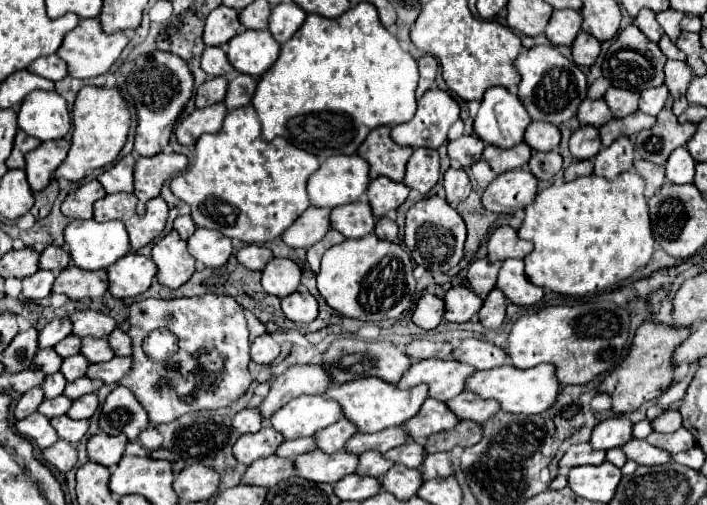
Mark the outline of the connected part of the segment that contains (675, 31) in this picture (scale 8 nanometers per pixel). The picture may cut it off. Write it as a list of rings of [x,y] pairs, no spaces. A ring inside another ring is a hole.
[[[666,9],[666,11],[660,11],[660,13],[656,13],[656,21],[660,23],[660,27],[664,29],[664,33],[672,39],[672,41],[676,41],[678,39],[678,35],[680,35],[680,19],[684,17],[684,13],[682,11],[674,11],[674,9]]]

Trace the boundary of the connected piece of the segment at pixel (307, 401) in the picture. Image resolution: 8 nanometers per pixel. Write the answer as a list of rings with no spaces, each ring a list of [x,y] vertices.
[[[300,395],[278,409],[270,423],[284,439],[300,439],[314,435],[318,429],[332,425],[340,417],[342,411],[336,401],[330,401],[324,395]]]

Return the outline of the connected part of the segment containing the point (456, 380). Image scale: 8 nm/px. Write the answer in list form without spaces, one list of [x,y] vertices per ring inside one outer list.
[[[424,359],[414,361],[396,383],[398,389],[410,389],[414,385],[428,385],[428,397],[438,401],[448,401],[450,397],[462,393],[462,381],[474,373],[470,365],[462,365],[454,359]]]

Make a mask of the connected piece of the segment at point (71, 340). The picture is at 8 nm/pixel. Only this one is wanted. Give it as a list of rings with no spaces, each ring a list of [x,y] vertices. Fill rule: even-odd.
[[[68,335],[68,337],[64,337],[58,345],[54,345],[54,351],[56,351],[60,357],[78,355],[78,349],[80,349],[80,337],[74,337],[74,335]]]

